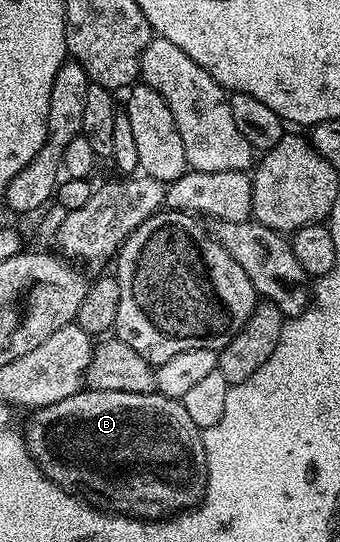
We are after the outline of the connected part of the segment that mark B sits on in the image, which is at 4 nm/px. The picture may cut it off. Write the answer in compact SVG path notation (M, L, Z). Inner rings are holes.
M85 388L83 391L70 395L70 399L62 399L58 403L53 405L47 405L44 409L37 409L31 414L32 417L28 421L28 426L23 426L22 432L24 435L24 442L28 445L28 453L36 460L36 466L39 467L45 475L51 479L54 483L58 483L58 487L68 490L69 493L75 493L79 495L83 500L107 511L110 513L120 513L124 517L142 517L145 519L160 519L165 516L169 511L184 511L189 507L195 507L200 504L203 495L204 487L206 484L206 466L204 463L204 438L202 436L202 430L194 423L194 419L190 419L189 413L186 411L183 400L175 397L167 397L164 393L159 391L153 391L150 393L137 393L133 395L130 391L102 391L101 389L89 389Z

